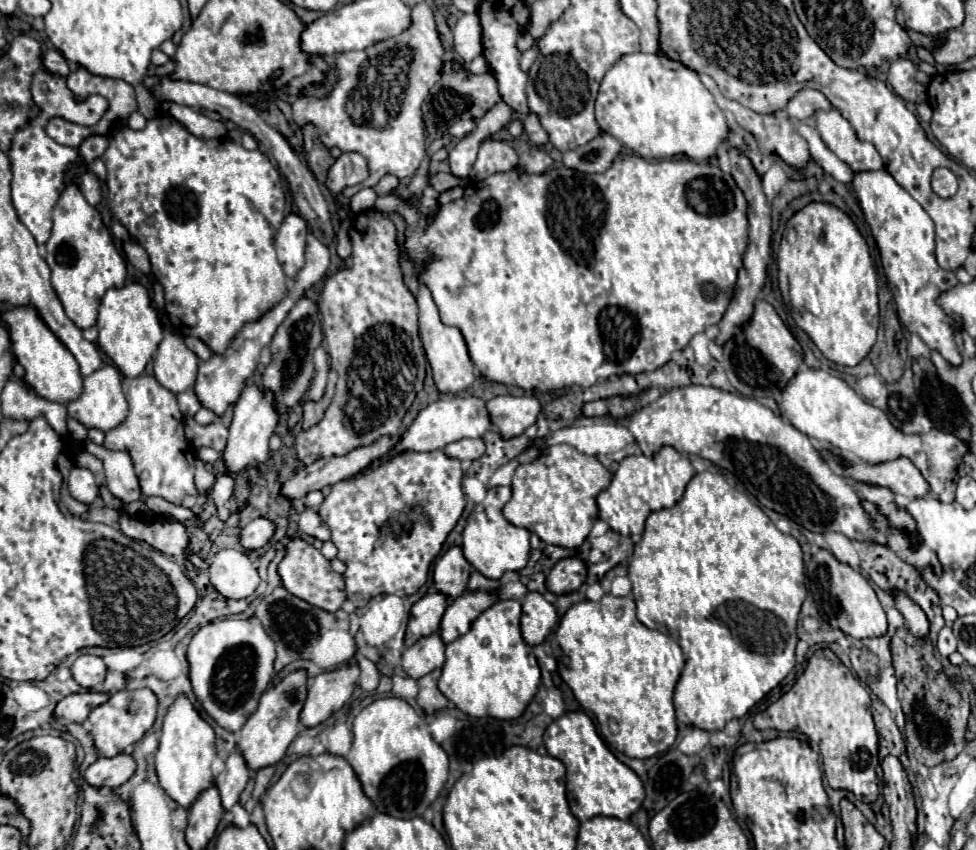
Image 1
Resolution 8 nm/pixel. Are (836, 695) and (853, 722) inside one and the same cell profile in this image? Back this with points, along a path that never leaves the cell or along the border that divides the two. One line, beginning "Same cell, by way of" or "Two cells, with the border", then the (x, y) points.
Same cell, by way of (849, 706)

